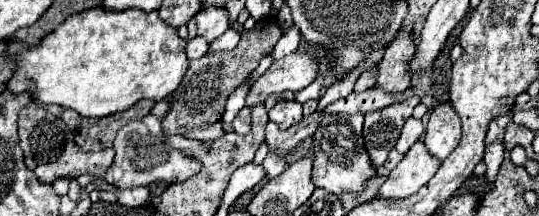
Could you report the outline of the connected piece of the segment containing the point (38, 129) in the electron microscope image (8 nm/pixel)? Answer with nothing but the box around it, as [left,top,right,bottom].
[18,101,114,183]

